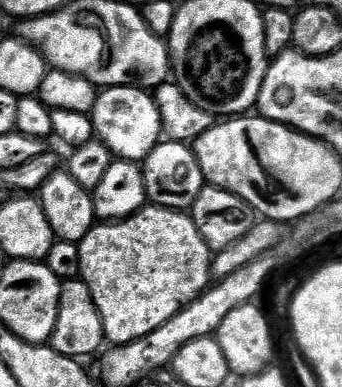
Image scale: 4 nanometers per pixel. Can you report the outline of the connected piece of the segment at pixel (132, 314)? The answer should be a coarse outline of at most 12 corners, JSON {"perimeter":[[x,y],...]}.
{"perimeter":[[147,204],[77,245],[106,342],[212,285],[193,217]]}

